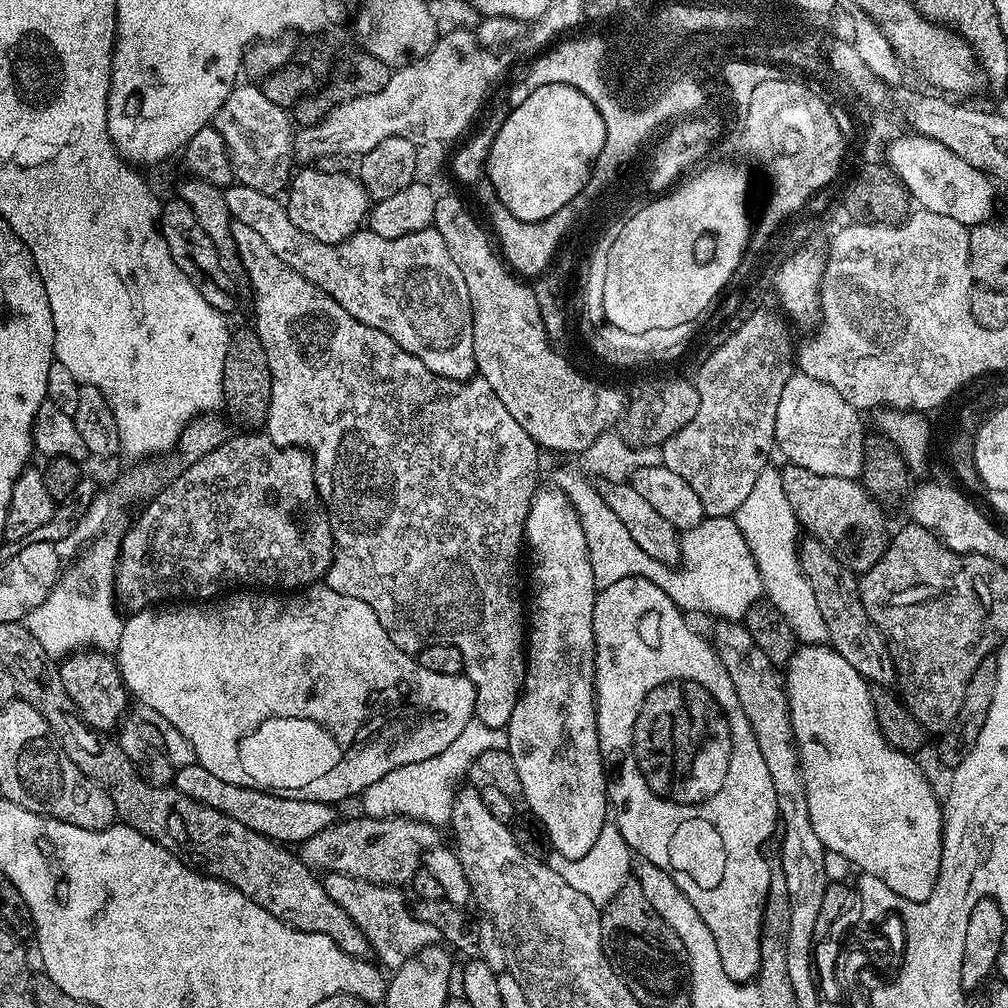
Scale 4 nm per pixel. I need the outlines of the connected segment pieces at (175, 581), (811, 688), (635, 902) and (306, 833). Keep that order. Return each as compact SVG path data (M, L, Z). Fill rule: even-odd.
M248 430L244 436L229 435L210 454L198 458L198 462L187 465L172 481L161 487L155 496L147 501L148 504L140 512L140 517L132 524L132 529L123 533L120 541L120 556L116 560L116 598L119 607L125 613L140 612L143 608L159 605L161 602L208 602L219 597L228 588L228 584L236 586L255 586L260 590L268 588L288 588L284 590L303 590L313 584L319 584L325 579L332 565L332 557L336 550L336 543L332 537L332 527L328 521L328 514L320 503L320 495L314 482L314 468L312 457L302 448L283 448L278 446L266 434L256 430Z
M827 643L822 644L805 644L797 647L793 656L789 658L786 665L786 691L788 693L789 714L792 716L793 738L795 740L796 749L799 752L799 766L801 777L805 782L805 797L810 810L810 826L814 826L814 831L818 834L818 842L822 842L822 846L826 850L834 851L842 854L849 860L853 869L859 870L863 874L874 874L874 878L882 878L882 882L886 882L886 886L891 888L901 888L908 886L912 876L920 876L920 889L918 895L922 900L930 898L930 894L936 885L936 879L940 873L940 864L944 861L942 858L942 842L944 841L944 809L942 807L941 797L936 797L936 792L932 789L930 781L924 777L924 772L915 764L913 757L907 752L897 752L892 748L884 737L884 731L880 729L880 724L876 721L876 711L874 710L874 702L872 701L872 688L868 681L864 680L862 674L854 670L841 654ZM907 832L920 832L920 864L916 864L912 868L912 864L908 861L908 836Z
M628 879L622 890L618 890L618 894L614 894L614 898L603 905L600 925L604 952L633 985L641 984L646 991L657 992L660 996L678 991L683 984L685 987L690 976L686 946L682 946L682 938L670 930L658 910L650 906L646 890L642 890L639 879Z
M198 763L177 768L171 787L186 794L186 798L194 798L194 802L202 802L202 806L210 806L210 810L218 810L218 814L226 814L226 818L234 818L234 822L242 822L242 826L268 837L269 840L283 842L288 846L298 846L305 840L314 838L314 834L326 830L338 820L336 804L282 798L260 788L234 786L234 782L222 782L222 778L210 774L210 770Z

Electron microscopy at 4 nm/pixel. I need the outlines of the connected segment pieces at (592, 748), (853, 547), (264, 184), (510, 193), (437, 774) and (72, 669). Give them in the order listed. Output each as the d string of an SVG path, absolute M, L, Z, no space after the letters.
M555 486L541 487L532 499L530 514L524 523L524 543L526 552L526 584L532 587L532 604L530 600L530 615L526 620L526 667L524 670L524 687L514 706L514 714L510 714L510 722L506 725L508 733L508 753L514 758L514 767L518 769L518 778L522 782L522 800L528 803L527 811L537 816L548 835L548 842L553 853L565 856L565 861L575 862L582 858L594 846L598 834L602 834L602 826L609 823L610 805L608 802L608 777L604 759L600 753L598 742L598 726L596 725L596 643L594 642L594 602L597 587L594 582L594 570L590 566L590 554L586 534L582 530L582 522L574 510L574 506L564 497L563 492Z
M788 464L780 473L782 490L796 514L799 527L832 552L855 574L869 572L888 549L890 528L867 488L859 479L830 478L814 474L797 464Z
M252 82L237 83L230 98L222 102L214 127L226 142L239 183L258 190L258 194L275 197L289 187L294 175L294 124L285 108L274 106L274 102L266 98L263 87Z
M541 86L530 94L526 102L511 109L500 128L496 129L496 136L488 150L488 180L510 214L524 223L538 222L549 213L562 210L583 190L605 140L606 125L594 100L586 98L586 94L574 86Z
M435 756L434 758L426 758L426 762L414 762L413 764L407 764L406 766L398 766L394 770L390 770L390 774L386 774L386 778L378 778L378 782L374 782L374 786L370 786L362 793L362 801L364 800L364 808L369 817L383 818L386 816L406 816L409 820L421 820L423 824L434 824L437 826L447 825L452 818L452 807L456 801L456 793L458 791L458 785L460 779L467 774L468 771L473 771L476 759L473 756Z
M95 649L73 652L59 661L60 677L66 686L66 694L70 694L70 702L74 702L80 717L101 734L112 734L120 728L125 719L124 711L128 708L130 693L121 678L117 661L107 653Z

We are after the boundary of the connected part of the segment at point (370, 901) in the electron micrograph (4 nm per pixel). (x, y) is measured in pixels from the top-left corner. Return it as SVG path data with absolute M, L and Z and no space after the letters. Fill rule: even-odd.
M337 872L331 873L327 877L326 887L330 895L336 898L338 906L342 906L342 910L346 910L346 914L350 914L350 918L360 927L362 934L366 934L371 951L380 955L381 961L379 960L379 963L381 965L399 966L409 956L415 956L417 952L421 952L424 948L433 947L434 942L441 939L439 930L434 926L422 923L416 917L416 913L410 907L410 904L404 901L404 896L400 893L403 891L399 887L387 884L370 884L367 880L358 880L355 876L343 876Z

